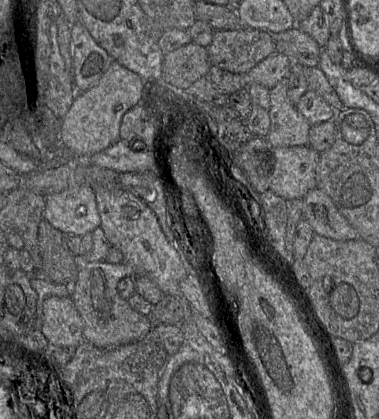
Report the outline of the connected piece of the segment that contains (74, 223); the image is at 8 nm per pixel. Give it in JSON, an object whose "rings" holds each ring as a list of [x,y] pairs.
{"rings":[[[90,185],[45,196],[43,219],[63,234],[83,236],[100,226],[95,192]]]}

